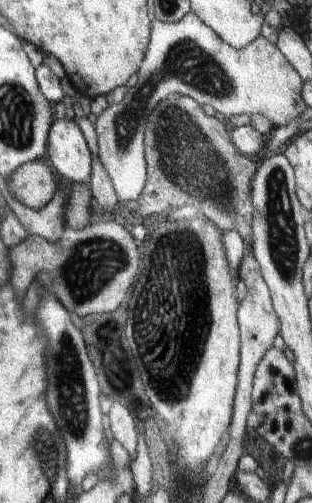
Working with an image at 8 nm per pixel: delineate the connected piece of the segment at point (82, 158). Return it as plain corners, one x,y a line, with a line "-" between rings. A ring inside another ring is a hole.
54,119
50,126
47,150
51,167
72,183
91,182
91,154
75,119

